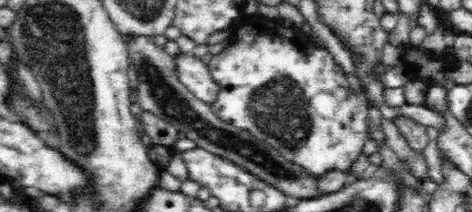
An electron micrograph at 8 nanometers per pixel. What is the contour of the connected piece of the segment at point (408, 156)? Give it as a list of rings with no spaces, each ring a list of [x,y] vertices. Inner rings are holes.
[[[383,118],[383,128],[386,141],[393,151],[401,158],[408,170],[419,180],[424,180],[427,175],[427,161],[423,156],[422,150],[413,149],[407,142],[407,139],[401,134],[399,127],[391,120]]]

